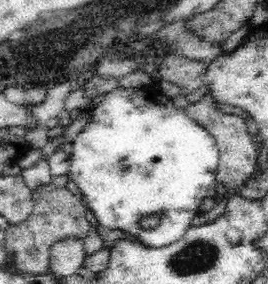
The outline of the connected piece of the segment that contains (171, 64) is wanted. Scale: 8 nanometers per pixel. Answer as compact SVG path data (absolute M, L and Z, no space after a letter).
M169 53L163 57L163 63L157 69L161 73L161 81L175 83L177 87L183 89L183 95L187 97L189 93L205 85L205 73L209 65L201 61L189 61L185 57Z

